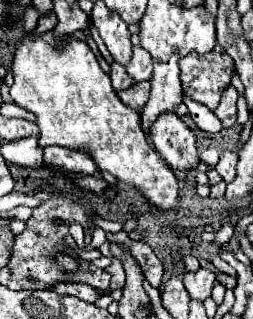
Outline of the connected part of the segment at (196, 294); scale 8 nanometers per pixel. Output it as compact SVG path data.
M199 269L197 273L185 273L183 277L185 289L189 291L191 299L195 301L205 301L211 297L211 289L215 285L215 273L207 271L207 269Z

